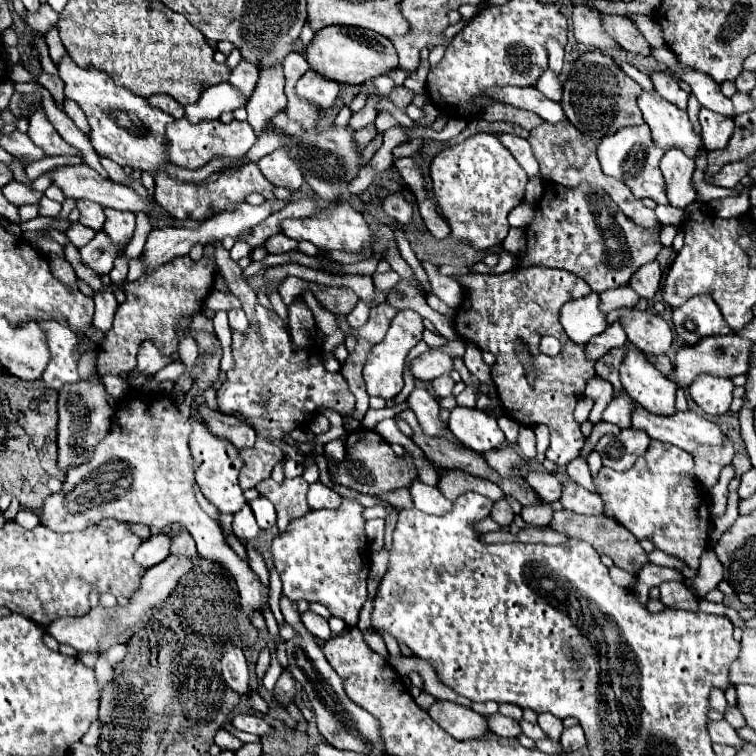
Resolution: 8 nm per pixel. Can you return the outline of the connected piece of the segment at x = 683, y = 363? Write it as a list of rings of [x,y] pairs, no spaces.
[[[735,333],[719,335],[719,337],[703,337],[701,341],[697,341],[697,345],[685,345],[675,353],[673,371],[667,375],[667,379],[677,383],[677,387],[687,389],[695,381],[695,377],[703,373],[715,377],[729,377],[729,379],[735,375],[745,375],[745,371],[749,369],[749,349],[751,343]]]

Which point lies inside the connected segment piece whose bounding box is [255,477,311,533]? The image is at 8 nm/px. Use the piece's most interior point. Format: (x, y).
(289, 499)

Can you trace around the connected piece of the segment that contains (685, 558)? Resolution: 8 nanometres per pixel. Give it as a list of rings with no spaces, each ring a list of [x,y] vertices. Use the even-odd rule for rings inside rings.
[[[651,439],[649,451],[629,471],[617,473],[601,467],[593,483],[605,503],[607,517],[615,517],[637,539],[649,539],[655,549],[681,559],[689,569],[699,569],[699,557],[707,549],[711,515],[693,473],[693,457],[687,451]]]

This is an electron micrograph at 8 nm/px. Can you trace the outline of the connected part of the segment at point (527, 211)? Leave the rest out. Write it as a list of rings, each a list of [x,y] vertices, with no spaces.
[[[523,201],[509,213],[508,222],[511,227],[524,228],[531,223],[534,214],[535,209]]]

